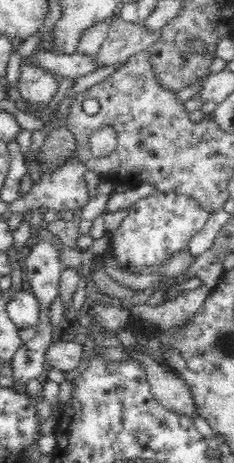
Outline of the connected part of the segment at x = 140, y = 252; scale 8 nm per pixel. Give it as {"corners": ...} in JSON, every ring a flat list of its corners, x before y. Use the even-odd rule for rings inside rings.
{"corners":[[154,191,141,198,130,208,122,226,110,234,110,253,128,267,128,272,137,273,159,265,175,252,186,250,192,236,204,230,210,213,194,198,176,192]]}

